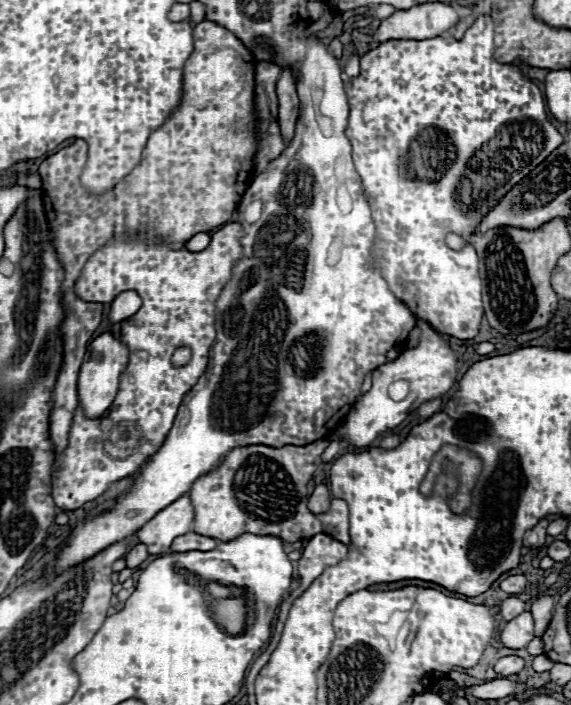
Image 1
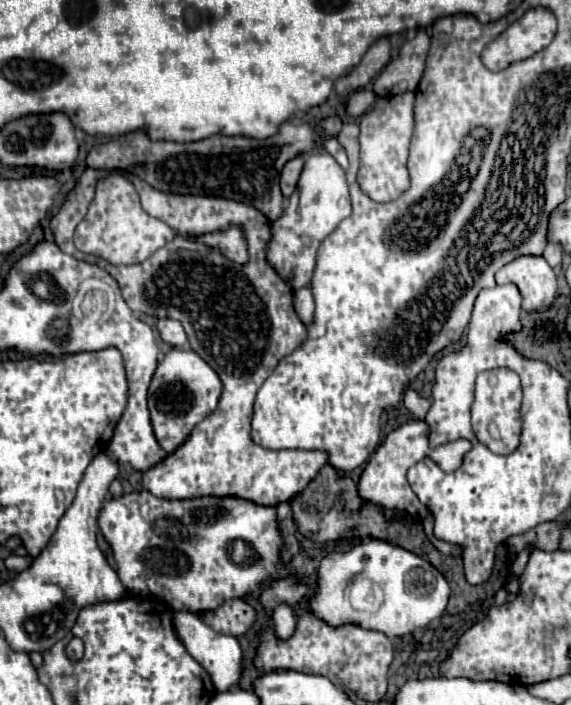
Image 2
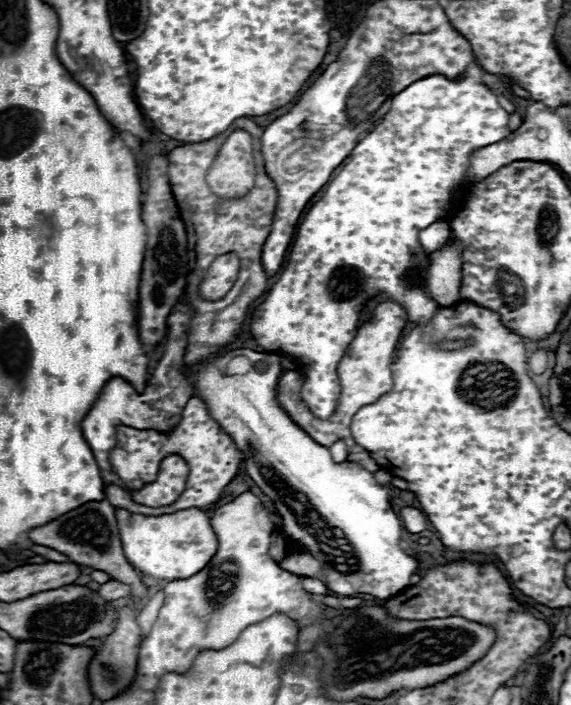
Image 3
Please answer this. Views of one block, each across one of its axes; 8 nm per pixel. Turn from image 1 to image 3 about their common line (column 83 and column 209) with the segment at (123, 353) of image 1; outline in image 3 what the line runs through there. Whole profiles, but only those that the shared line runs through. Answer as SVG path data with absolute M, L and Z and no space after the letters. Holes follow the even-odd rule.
M232 350L210 364L186 368L186 374L194 376L198 396L210 408L212 418L232 436L238 450L242 452L246 472L258 484L258 488L274 502L282 520L282 530L290 538L306 544L312 556L322 564L326 574L324 584L342 596L364 592L378 600L388 600L404 588L408 588L412 574L416 574L418 570L416 558L408 556L400 548L402 522L392 512L390 488L380 486L374 474L366 472L362 466L354 462L336 464L326 448L314 444L314 440L310 440L306 432L290 424L290 418L286 416L286 412L282 412L282 408L278 408L276 402L276 386L282 372L284 368L280 364L278 354L252 350ZM234 356L246 356L250 360L250 370L246 374L226 374L226 360Z

